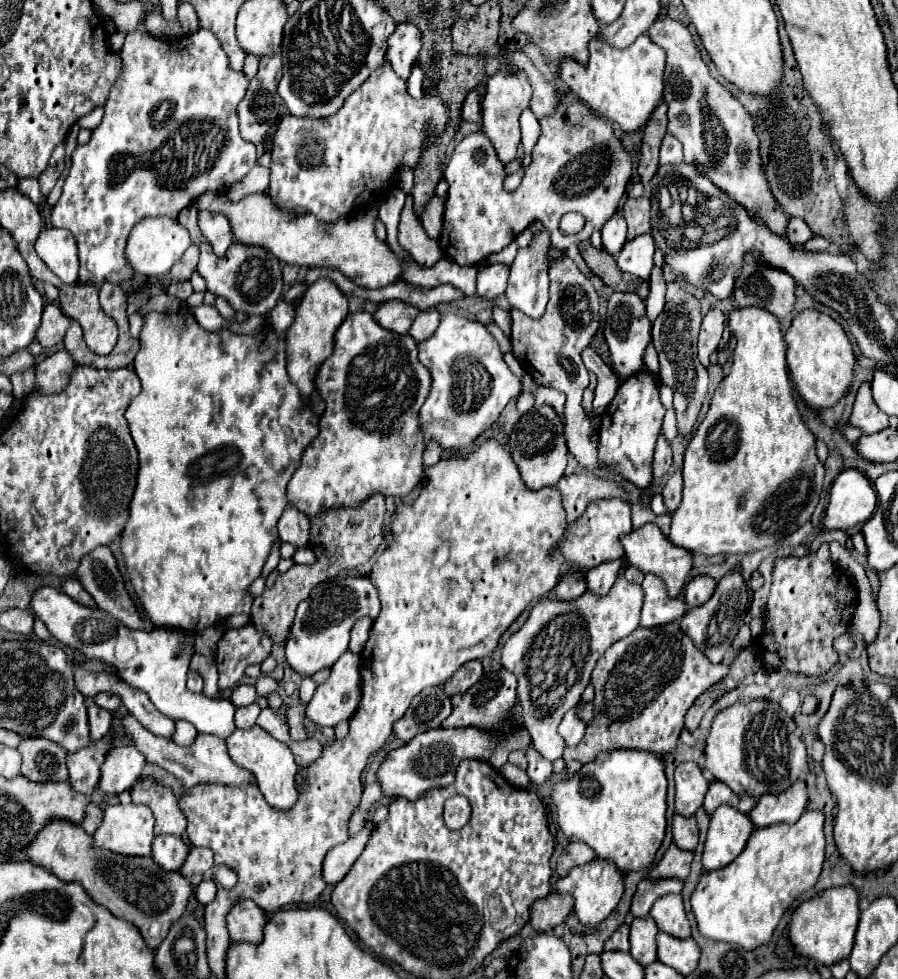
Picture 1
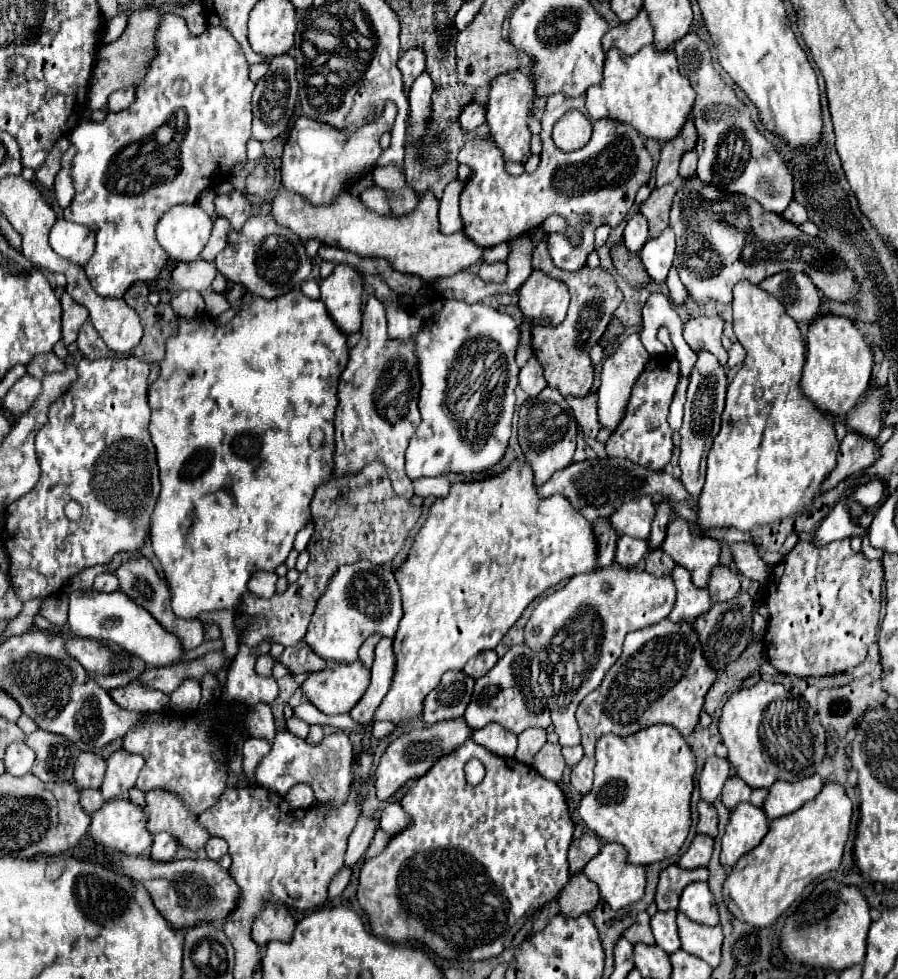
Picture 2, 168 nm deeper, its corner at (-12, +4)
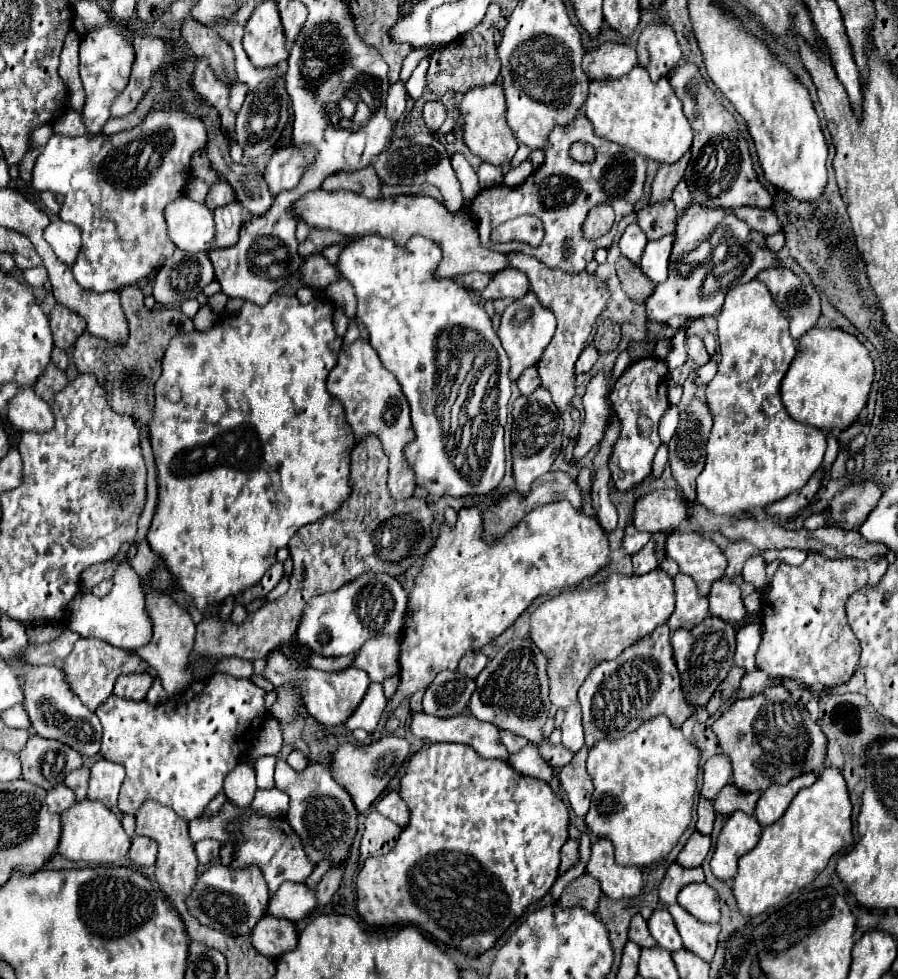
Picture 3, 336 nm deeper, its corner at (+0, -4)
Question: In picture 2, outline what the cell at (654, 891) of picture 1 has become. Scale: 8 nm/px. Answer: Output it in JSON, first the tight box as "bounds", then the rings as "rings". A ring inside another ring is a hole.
{"bounds":[656,864,708,912],"rings":[[[676,864],[664,868],[660,872],[660,882],[656,888],[656,906],[660,912],[666,910],[676,910],[678,906],[678,898],[684,890],[684,886],[692,884],[692,882],[706,882],[708,880],[708,870],[706,868],[694,868],[694,870],[682,870]]]}

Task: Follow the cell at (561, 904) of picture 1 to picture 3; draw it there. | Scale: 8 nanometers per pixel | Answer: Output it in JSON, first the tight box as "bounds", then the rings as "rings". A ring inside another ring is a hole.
{"bounds":[560,874,602,912],"rings":[[[582,874],[576,880],[572,880],[562,896],[560,896],[560,906],[564,908],[572,908],[572,906],[584,906],[584,910],[588,912],[596,912],[598,902],[600,902],[602,890],[600,890],[600,882],[596,882],[590,874]]]}

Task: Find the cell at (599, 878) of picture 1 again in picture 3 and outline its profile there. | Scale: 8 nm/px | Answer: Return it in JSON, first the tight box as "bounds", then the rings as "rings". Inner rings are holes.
{"bounds":[586,838,642,900],"rings":[[[606,838],[592,844],[586,872],[600,880],[602,892],[612,900],[634,898],[642,890],[642,870],[638,866],[618,866],[614,862],[614,846]]]}

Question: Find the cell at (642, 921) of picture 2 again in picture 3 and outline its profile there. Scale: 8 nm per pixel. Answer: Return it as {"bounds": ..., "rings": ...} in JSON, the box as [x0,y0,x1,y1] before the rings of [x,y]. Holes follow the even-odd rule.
{"bounds":[628,914,656,948],"rings":[[[636,914],[630,922],[630,932],[628,932],[628,938],[634,942],[638,942],[642,948],[652,948],[656,946],[656,940],[648,934],[648,924],[646,920],[642,918],[642,914]]]}

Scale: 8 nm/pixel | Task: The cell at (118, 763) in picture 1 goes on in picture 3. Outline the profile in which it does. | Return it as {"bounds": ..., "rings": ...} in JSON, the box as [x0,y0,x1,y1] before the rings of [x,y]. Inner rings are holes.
{"bounds":[88,760,124,808],"rings":[[[98,760],[90,770],[92,772],[90,772],[88,798],[98,800],[108,808],[114,808],[124,780],[124,766],[110,760]]]}

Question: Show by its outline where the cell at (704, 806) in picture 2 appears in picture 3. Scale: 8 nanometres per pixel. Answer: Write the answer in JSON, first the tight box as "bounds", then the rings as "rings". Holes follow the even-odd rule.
{"bounds":[696,796,716,834],"rings":[[[700,796],[700,800],[698,800],[698,822],[696,822],[696,830],[702,832],[702,834],[710,834],[712,826],[714,826],[714,820],[716,820],[716,810],[714,810],[712,800]]]}

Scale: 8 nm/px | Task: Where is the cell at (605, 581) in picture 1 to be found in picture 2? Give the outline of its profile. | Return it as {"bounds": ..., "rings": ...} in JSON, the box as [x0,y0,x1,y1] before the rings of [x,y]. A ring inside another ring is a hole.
{"bounds":[614,536,648,568],"rings":[[[620,536],[618,544],[616,544],[616,558],[614,562],[620,564],[620,568],[634,568],[644,554],[648,552],[648,544],[646,540],[636,540],[630,536]]]}

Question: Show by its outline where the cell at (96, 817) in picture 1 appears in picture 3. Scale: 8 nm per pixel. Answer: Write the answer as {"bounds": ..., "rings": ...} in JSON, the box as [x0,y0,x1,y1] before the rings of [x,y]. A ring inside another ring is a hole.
{"bounds":[46,784,74,812],"rings":[[[56,784],[54,790],[46,792],[46,804],[52,812],[64,812],[66,808],[70,808],[70,804],[74,802],[74,792],[68,790],[68,786],[64,784]]]}

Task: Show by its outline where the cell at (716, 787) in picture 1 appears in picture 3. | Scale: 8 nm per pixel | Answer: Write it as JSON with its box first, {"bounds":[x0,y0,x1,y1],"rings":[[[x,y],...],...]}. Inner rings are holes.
{"bounds":[714,784,760,816],"rings":[[[728,784],[714,798],[714,808],[716,808],[718,814],[724,814],[724,816],[730,816],[730,814],[734,814],[738,810],[752,816],[758,798],[760,798],[760,794],[756,794],[756,792],[742,792],[734,784]]]}

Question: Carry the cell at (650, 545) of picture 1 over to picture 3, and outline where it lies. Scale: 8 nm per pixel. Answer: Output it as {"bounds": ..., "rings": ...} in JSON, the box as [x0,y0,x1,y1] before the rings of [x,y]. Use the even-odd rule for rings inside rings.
{"bounds":[666,530,728,596],"rings":[[[674,530],[666,542],[666,554],[678,562],[682,574],[696,580],[700,596],[708,596],[710,586],[724,578],[728,566],[724,552],[710,538],[696,532]]]}

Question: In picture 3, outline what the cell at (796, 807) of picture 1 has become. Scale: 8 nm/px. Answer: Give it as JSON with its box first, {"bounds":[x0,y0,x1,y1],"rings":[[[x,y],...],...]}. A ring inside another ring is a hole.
{"bounds":[756,774,816,826],"rings":[[[802,774],[800,778],[792,778],[792,782],[784,786],[770,786],[768,790],[764,790],[756,804],[756,820],[760,822],[760,826],[768,826],[776,822],[786,812],[798,790],[802,786],[812,786],[814,780],[816,774]]]}

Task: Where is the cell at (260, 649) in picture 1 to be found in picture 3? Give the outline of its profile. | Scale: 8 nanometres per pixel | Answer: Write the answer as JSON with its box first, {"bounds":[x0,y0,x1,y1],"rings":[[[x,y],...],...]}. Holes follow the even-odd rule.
{"bounds":[96,674,266,822],"rings":[[[214,674],[204,684],[192,682],[184,690],[184,694],[172,696],[168,702],[156,706],[148,704],[146,700],[132,702],[116,698],[112,694],[98,706],[96,716],[104,726],[100,754],[106,760],[124,764],[126,768],[126,780],[120,790],[118,810],[122,814],[134,816],[136,810],[140,810],[140,806],[146,800],[154,800],[164,806],[170,806],[176,814],[180,814],[184,820],[190,822],[204,812],[210,800],[222,790],[226,774],[236,764],[240,764],[246,752],[250,750],[254,734],[266,720],[266,706],[264,706],[264,690],[258,688],[256,684],[250,684],[250,680],[238,680],[228,674]]]}

